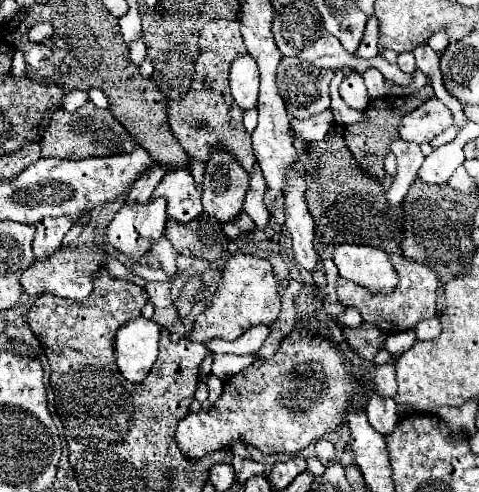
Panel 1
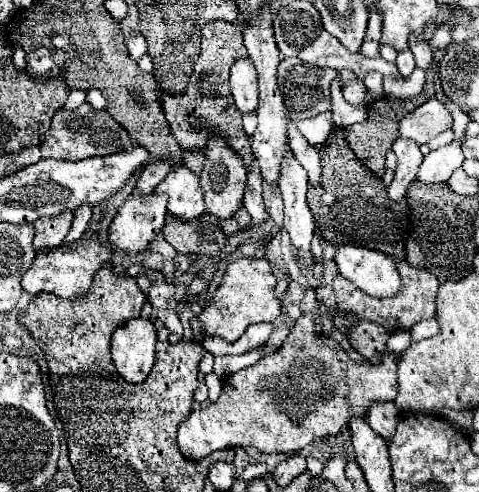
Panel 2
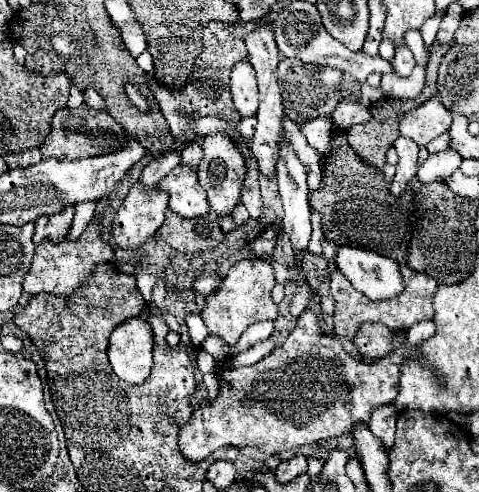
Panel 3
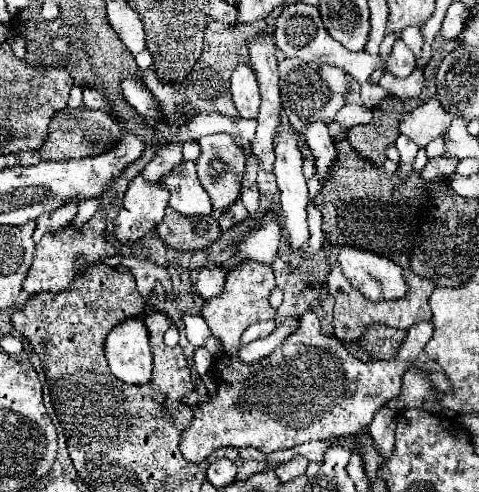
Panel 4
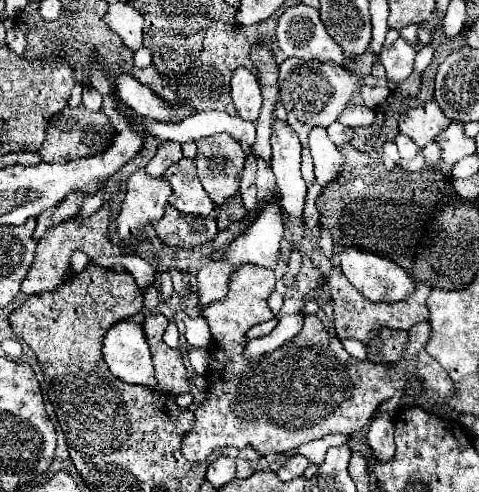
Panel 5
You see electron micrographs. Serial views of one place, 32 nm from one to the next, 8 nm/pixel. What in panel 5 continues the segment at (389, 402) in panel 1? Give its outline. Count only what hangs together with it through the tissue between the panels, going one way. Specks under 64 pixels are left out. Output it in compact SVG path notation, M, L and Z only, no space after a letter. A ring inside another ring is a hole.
M380 414L374 418L366 434L366 444L370 446L378 462L392 460L394 456L394 420L390 414Z

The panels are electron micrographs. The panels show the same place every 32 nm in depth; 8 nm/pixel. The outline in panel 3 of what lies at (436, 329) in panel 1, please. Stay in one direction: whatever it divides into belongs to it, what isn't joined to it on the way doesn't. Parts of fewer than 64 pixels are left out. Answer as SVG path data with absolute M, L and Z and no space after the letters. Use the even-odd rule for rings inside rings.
M308 310L300 316L294 332L284 340L284 344L276 346L276 350L258 364L246 368L220 368L220 372L216 374L220 380L220 394L214 400L200 404L200 408L194 410L186 428L180 430L180 452L190 462L202 462L208 454L222 446L256 446L264 454L276 454L310 442L354 432L360 424L370 422L374 408L390 404L398 396L402 364L408 360L414 348L418 348L434 334L436 324L432 320L418 322L408 330L408 342L404 342L406 346L402 346L392 356L366 364L362 360L352 358L334 336L326 336L316 330L316 314Z

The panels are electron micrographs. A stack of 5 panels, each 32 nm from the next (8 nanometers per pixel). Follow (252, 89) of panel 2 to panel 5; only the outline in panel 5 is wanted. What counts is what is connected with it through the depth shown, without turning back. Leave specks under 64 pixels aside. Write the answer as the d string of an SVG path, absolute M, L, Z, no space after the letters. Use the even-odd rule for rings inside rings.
M238 68L232 76L232 102L238 112L248 122L256 122L262 108L260 84L248 68Z

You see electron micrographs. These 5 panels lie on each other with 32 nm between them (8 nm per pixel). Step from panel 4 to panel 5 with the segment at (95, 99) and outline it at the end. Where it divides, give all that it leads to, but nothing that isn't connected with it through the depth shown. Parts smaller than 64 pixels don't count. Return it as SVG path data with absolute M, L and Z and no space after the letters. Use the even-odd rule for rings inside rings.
M84 86L82 104L84 104L88 110L100 110L100 108L102 108L102 96L98 94L98 90L94 90L94 88L90 88L90 86Z

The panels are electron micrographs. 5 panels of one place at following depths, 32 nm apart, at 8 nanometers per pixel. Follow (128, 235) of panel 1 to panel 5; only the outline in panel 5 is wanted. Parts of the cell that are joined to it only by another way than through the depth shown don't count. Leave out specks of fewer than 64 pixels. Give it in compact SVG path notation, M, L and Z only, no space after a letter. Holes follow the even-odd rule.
M144 168L136 170L128 178L128 192L116 218L120 238L130 244L142 234L142 230L164 214L172 188L166 178L152 178Z

